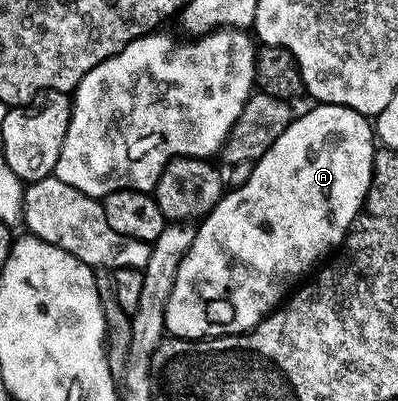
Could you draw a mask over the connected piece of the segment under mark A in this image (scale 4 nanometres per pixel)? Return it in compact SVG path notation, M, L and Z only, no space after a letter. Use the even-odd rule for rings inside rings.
M316 102L311 106L315 107L309 108L304 115L296 114L284 132L269 145L268 151L254 162L249 179L240 187L224 193L217 201L215 208L208 215L204 215L201 222L195 227L193 245L189 245L189 253L185 253L177 269L177 277L173 281L173 289L165 305L165 331L168 336L176 339L216 339L222 335L241 335L251 331L271 314L276 305L282 304L288 298L292 288L304 278L302 275L318 259L325 258L326 260L347 238L351 224L355 222L355 218L363 209L363 203L367 200L367 190L371 184L371 170L377 150L377 143L373 138L373 123L368 116L357 113L345 105Z

